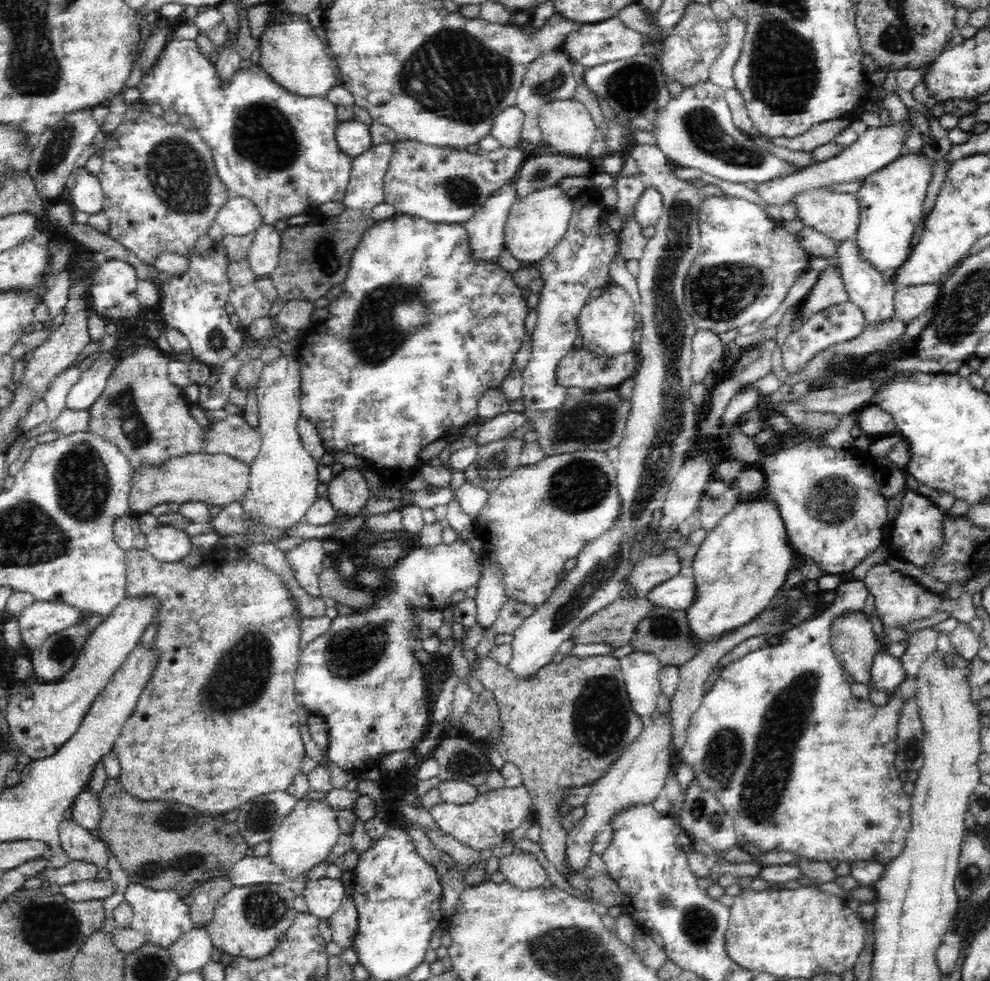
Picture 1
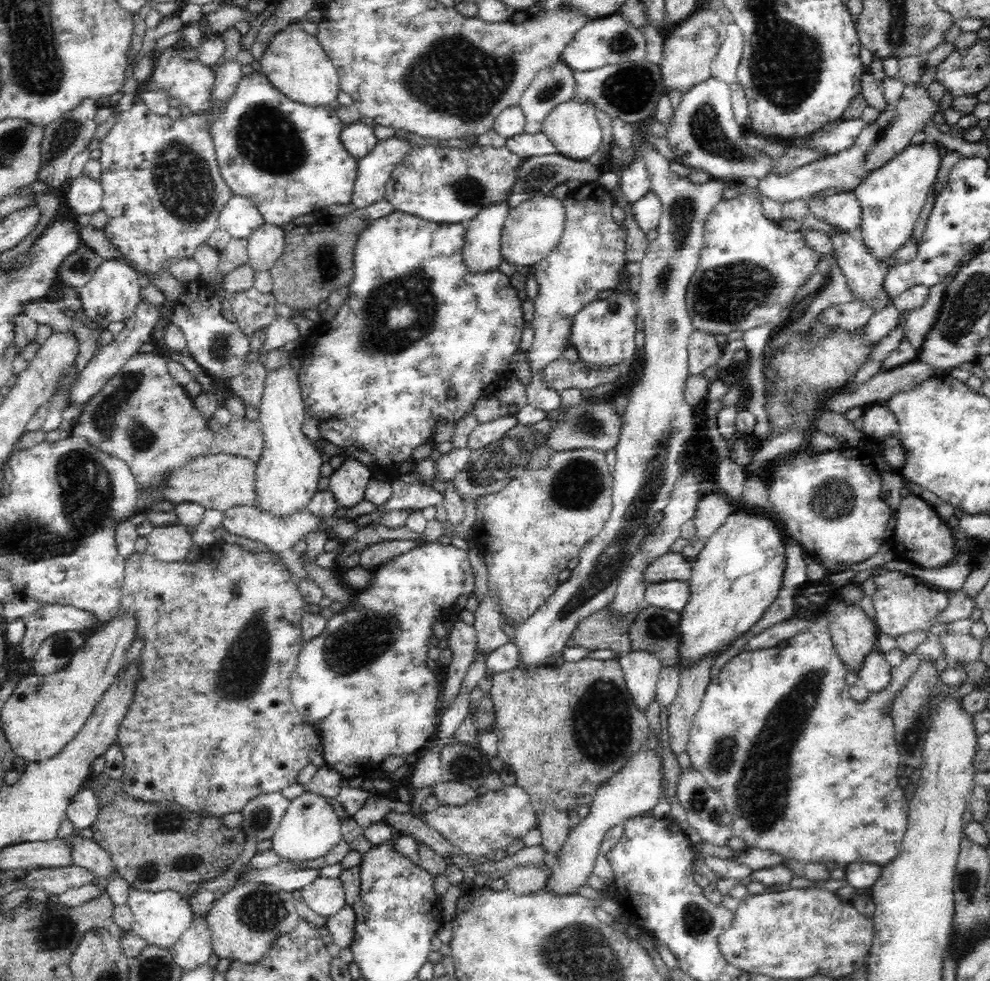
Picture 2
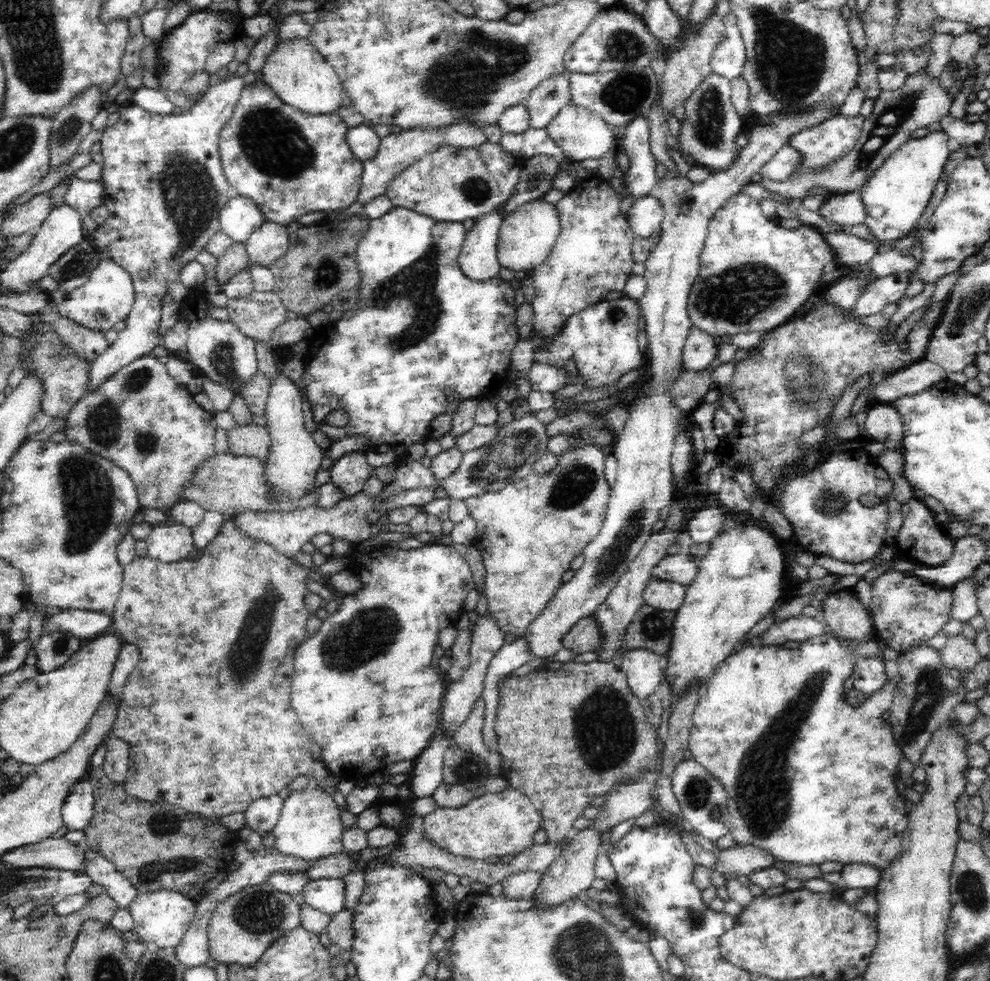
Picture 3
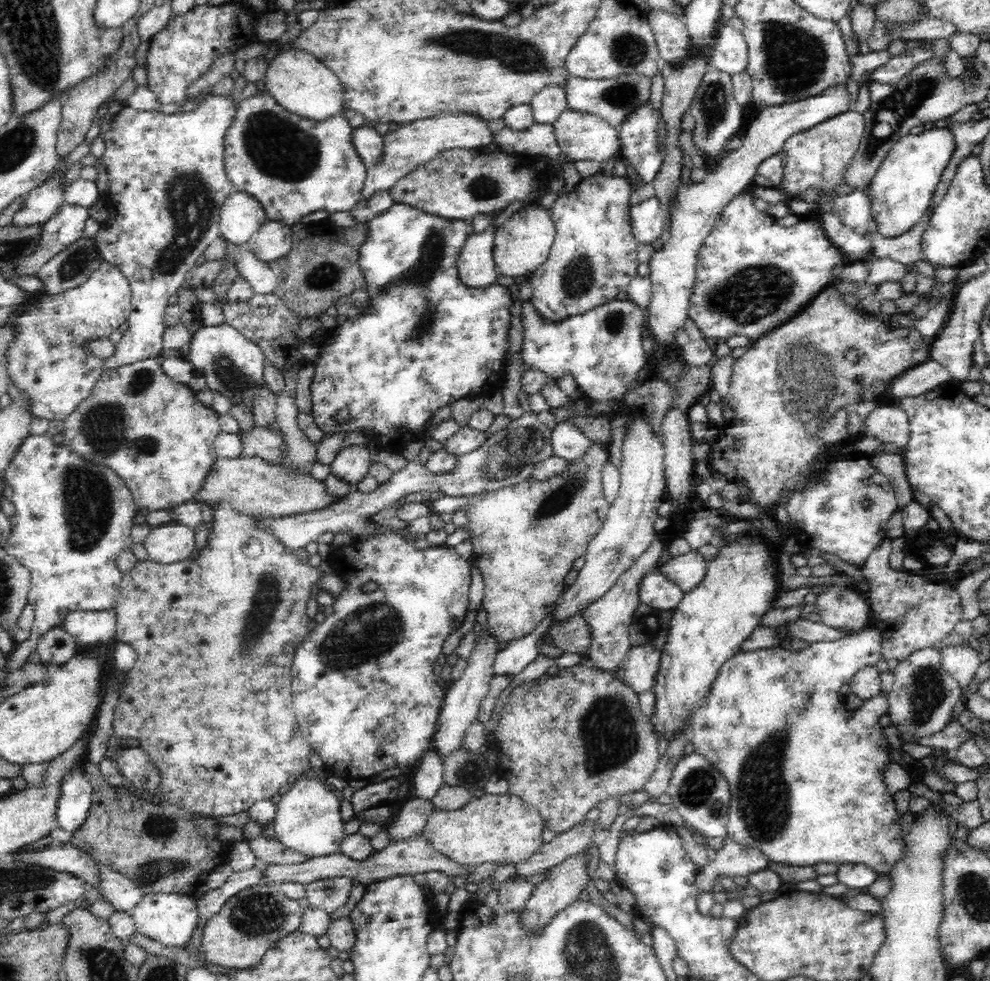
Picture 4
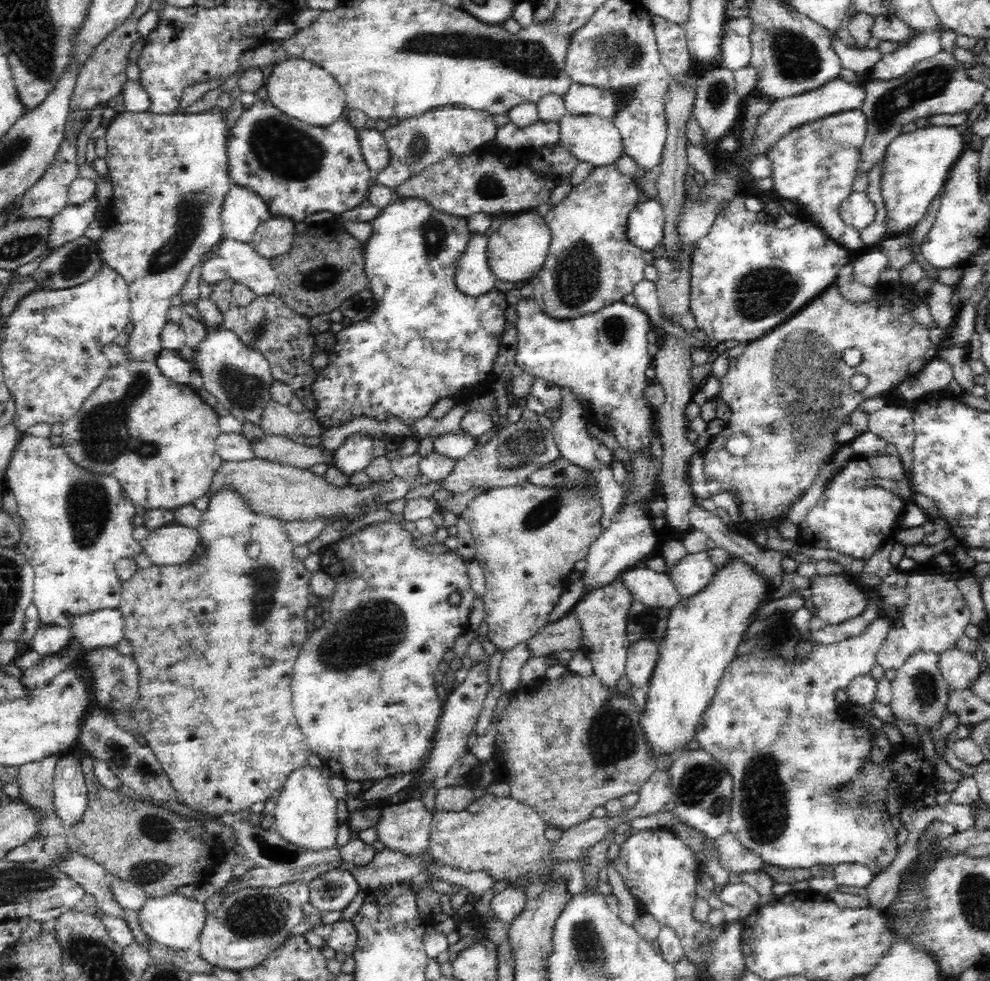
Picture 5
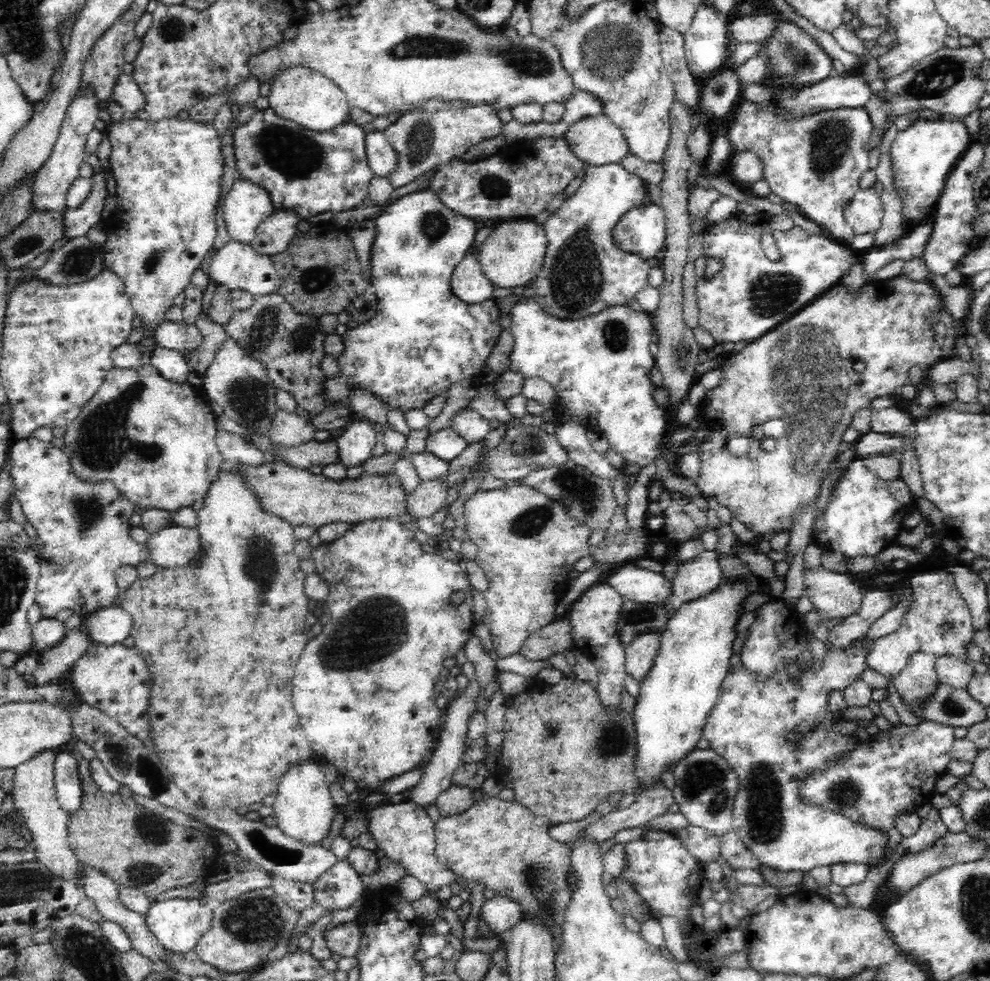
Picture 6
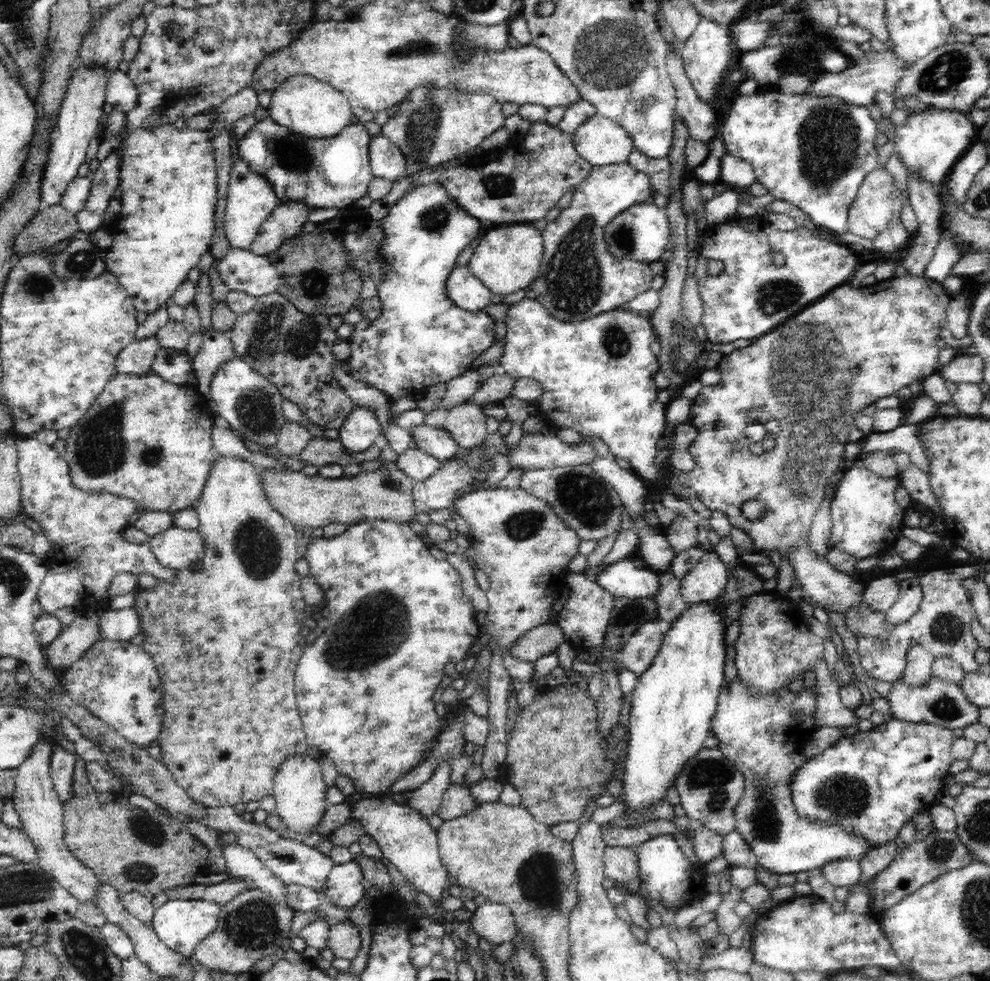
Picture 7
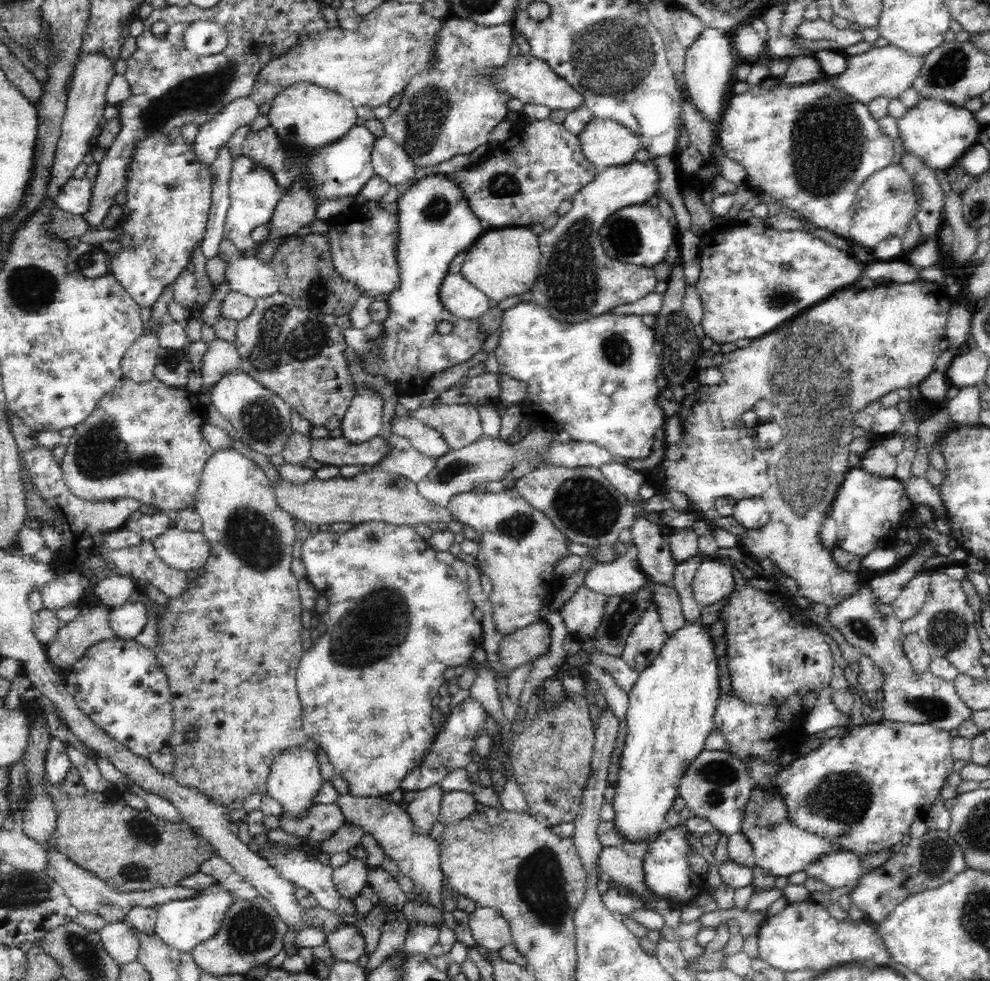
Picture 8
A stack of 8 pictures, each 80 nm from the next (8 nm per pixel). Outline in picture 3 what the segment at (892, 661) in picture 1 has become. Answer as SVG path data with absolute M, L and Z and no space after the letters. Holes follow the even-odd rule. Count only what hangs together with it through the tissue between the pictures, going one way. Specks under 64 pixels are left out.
M882 656L858 658L851 676L854 681L854 689L862 692L865 697L879 692L888 682Z

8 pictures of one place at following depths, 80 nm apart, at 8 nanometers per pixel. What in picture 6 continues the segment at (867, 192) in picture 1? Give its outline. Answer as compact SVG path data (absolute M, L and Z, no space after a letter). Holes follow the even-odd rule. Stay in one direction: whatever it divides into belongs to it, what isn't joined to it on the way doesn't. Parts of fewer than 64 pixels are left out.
M942 115L933 120L919 119L895 136L892 144L894 182L904 202L904 222L926 216L926 210L936 204L944 190L955 163L973 142L968 128L958 117Z

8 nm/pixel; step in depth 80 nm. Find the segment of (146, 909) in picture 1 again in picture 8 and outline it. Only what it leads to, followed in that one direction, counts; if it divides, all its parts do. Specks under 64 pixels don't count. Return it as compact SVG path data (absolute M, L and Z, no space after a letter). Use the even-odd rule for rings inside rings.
M219 882L213 883L192 898L174 899L161 904L155 915L155 933L168 945L183 953L190 953L195 946L210 938L222 924L227 907L237 898Z

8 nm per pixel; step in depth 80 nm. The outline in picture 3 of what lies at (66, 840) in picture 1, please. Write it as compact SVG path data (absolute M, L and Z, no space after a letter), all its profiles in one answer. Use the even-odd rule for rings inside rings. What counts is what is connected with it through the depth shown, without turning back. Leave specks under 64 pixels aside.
M87 846L83 851L83 868L96 884L104 887L106 894L116 901L118 908L130 908L138 889L118 872L113 862Z

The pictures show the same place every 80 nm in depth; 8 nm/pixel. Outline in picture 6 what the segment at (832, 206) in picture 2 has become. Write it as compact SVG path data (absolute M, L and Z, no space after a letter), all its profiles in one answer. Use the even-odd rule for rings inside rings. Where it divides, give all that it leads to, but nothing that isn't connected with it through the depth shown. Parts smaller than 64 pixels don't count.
M873 186L860 189L843 211L847 224L854 235L876 233L882 225L884 202L881 194Z

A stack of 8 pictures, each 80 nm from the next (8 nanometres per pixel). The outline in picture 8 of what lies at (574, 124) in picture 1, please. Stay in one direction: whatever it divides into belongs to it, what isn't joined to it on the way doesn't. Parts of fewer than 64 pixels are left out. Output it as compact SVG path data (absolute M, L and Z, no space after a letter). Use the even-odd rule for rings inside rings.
M596 117L579 131L578 140L583 156L598 168L628 164L642 148L639 138L626 126Z

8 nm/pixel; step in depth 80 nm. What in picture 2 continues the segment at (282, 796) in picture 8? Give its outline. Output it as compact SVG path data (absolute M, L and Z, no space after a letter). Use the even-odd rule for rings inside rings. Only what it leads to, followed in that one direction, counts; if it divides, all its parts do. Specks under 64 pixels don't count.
M306 791L290 801L286 814L274 835L272 850L280 856L287 867L300 869L304 861L316 860L330 852L341 840L341 820L334 812L334 808L326 801L326 797Z

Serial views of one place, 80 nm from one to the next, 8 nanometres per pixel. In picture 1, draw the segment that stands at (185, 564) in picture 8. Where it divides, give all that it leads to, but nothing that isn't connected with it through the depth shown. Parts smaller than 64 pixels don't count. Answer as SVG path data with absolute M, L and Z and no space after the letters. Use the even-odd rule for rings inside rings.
M156 525L145 538L145 549L163 563L182 560L193 546L191 536L172 525Z

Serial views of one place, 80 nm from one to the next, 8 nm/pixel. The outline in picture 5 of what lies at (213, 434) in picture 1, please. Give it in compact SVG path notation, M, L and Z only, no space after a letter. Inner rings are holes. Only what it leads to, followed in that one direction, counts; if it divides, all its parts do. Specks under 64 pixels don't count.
M266 434L262 439L250 441L254 458L264 459L278 464L310 469L314 464L332 463L333 455L322 452L320 446L299 444L292 439Z

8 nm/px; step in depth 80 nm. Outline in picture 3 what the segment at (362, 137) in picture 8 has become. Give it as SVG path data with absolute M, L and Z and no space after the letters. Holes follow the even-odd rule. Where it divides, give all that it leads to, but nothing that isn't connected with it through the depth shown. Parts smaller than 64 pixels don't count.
M256 80L251 87L242 88L234 114L219 131L218 149L224 174L236 194L254 200L266 220L284 227L312 212L342 212L358 201L363 172L362 161L354 156L347 144L348 129L338 112L306 114L282 102L265 82Z

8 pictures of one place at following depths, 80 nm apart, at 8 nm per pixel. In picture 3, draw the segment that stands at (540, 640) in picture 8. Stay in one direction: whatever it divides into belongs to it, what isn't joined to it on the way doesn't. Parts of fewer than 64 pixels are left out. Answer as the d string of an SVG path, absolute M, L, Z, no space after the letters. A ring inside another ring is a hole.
M593 615L578 619L565 634L562 644L577 653L595 651L601 645L601 632Z

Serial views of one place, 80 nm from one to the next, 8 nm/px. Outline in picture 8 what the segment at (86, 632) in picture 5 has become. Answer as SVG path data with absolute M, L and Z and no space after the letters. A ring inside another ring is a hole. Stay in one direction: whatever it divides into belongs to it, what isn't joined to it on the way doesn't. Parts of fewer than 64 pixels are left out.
M141 600L124 603L119 609L109 611L107 626L114 632L114 636L124 640L134 640L144 626L146 626L146 606Z

